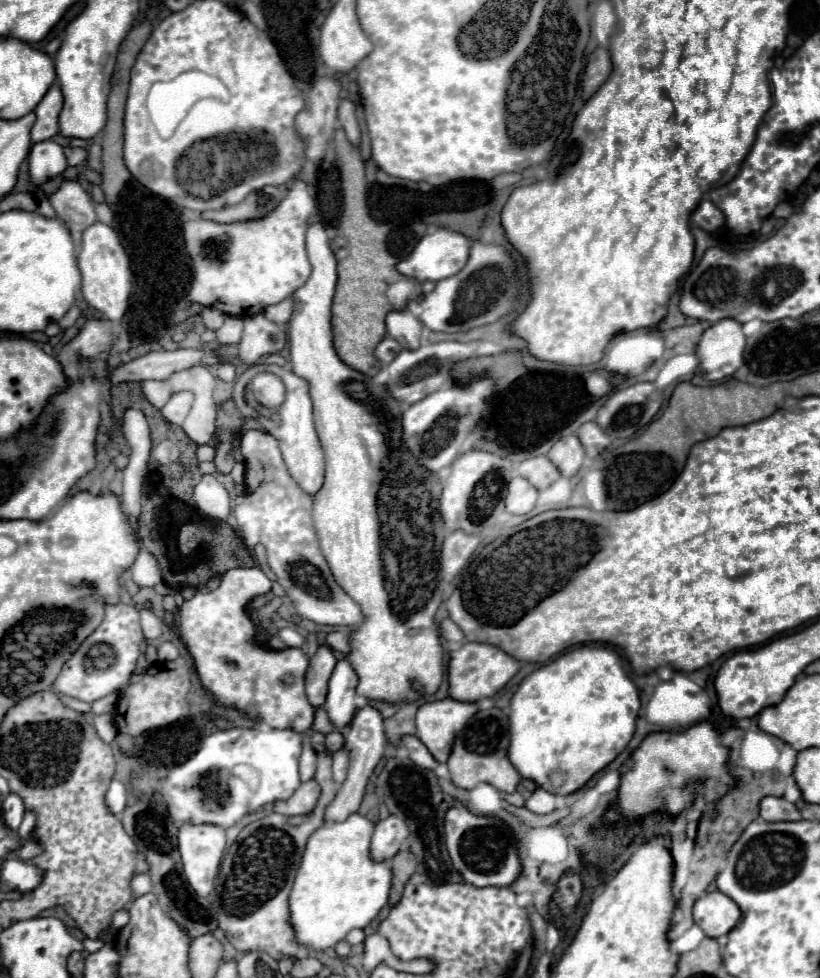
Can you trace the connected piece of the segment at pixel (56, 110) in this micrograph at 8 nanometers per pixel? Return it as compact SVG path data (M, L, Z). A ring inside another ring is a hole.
M52 85L50 91L44 95L44 99L38 103L36 111L36 123L30 131L32 143L40 143L46 139L52 139L58 133L58 115L62 111L62 93L58 85Z

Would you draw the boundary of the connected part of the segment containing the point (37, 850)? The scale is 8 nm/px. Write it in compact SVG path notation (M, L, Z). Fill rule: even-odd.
M28 841L22 849L20 849L20 859L24 859L24 861L30 861L30 859L34 859L34 857L38 857L42 853L42 847L40 847L40 843L36 843L36 841Z

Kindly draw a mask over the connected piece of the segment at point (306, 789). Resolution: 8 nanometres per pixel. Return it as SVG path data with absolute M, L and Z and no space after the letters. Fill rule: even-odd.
M310 779L310 781L302 783L290 799L274 801L272 809L276 813L282 813L282 815L304 815L304 813L314 809L318 795L320 795L320 787L314 779Z

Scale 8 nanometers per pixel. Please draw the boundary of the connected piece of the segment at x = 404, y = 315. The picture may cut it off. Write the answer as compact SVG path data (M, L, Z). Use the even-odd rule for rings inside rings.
M408 309L390 311L386 315L386 329L394 339L400 341L402 347L418 347L420 345L422 323Z

